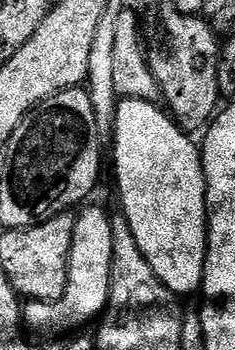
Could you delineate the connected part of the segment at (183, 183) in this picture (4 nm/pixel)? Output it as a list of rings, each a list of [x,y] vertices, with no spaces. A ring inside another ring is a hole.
[[[119,100],[118,108],[114,110],[114,135],[112,138],[112,144],[114,144],[114,185],[118,188],[118,201],[122,204],[121,216],[125,217],[128,227],[136,239],[136,247],[140,247],[144,259],[148,259],[148,267],[152,267],[156,279],[160,279],[160,283],[164,283],[164,287],[168,287],[168,291],[172,291],[179,298],[185,299],[189,293],[197,294],[201,290],[202,280],[204,279],[204,263],[206,262],[206,176],[202,170],[202,155],[199,146],[196,141],[190,138],[193,136],[183,129],[170,116],[169,112],[163,111],[161,108],[158,110],[158,107],[153,101]]]

